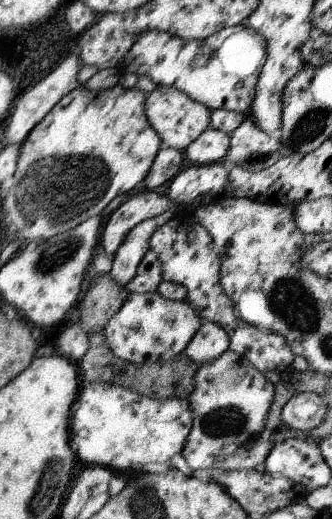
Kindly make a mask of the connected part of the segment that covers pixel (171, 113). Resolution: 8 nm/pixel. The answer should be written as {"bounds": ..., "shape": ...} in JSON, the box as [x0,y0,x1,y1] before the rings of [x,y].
{"bounds":[146,85,211,153],"shape":[[[160,85],[146,96],[147,118],[150,120],[151,127],[162,137],[163,149],[178,149],[183,153],[204,134],[204,131],[209,129],[208,125],[211,125],[210,111],[206,105],[191,99],[178,88]]]}

